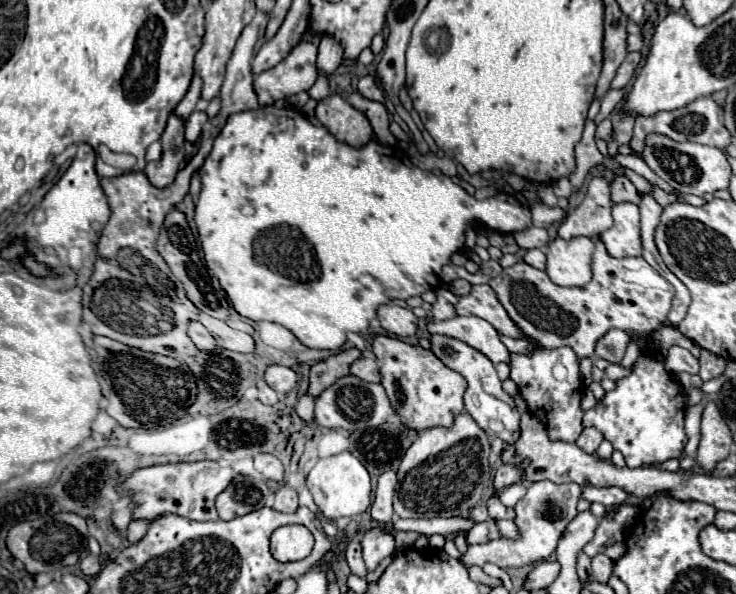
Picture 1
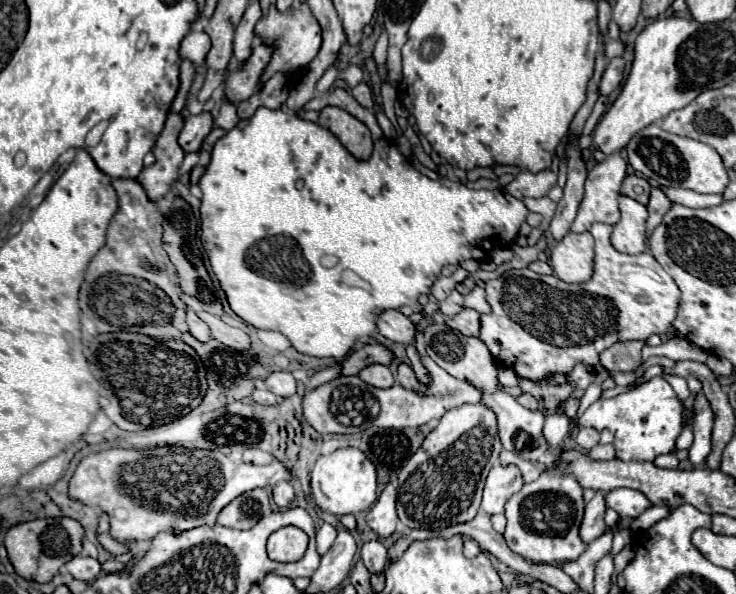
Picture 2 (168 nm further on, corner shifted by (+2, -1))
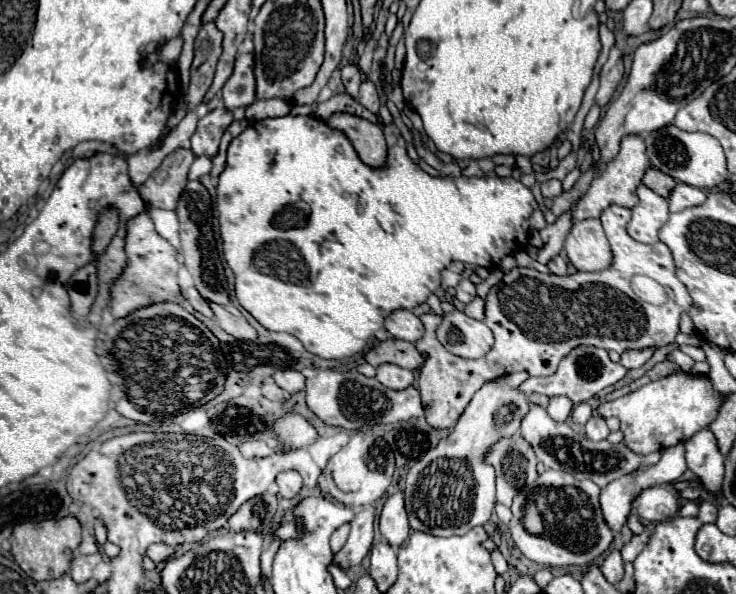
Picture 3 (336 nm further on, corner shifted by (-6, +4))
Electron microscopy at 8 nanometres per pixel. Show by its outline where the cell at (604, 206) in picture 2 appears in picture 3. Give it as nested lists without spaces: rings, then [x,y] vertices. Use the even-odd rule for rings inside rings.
[[[634,134],[624,136],[622,144],[620,144],[620,154],[592,180],[588,192],[570,206],[572,220],[578,222],[578,220],[586,220],[586,218],[598,218],[608,204],[620,204],[626,208],[634,208],[638,204],[636,188],[642,184],[642,176],[648,168],[650,168],[650,158],[646,154],[644,138],[634,136]]]

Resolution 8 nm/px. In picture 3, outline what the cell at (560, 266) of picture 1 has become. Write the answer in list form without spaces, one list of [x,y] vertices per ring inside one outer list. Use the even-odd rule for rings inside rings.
[[[598,218],[574,222],[564,250],[572,266],[582,272],[604,270],[612,262],[612,250]]]

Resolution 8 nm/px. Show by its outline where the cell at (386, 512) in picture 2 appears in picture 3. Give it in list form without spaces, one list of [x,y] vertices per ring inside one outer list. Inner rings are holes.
[[[396,492],[386,500],[382,514],[380,514],[380,532],[392,548],[400,548],[404,540],[408,538],[410,526],[408,526],[408,516],[404,510],[402,492]]]

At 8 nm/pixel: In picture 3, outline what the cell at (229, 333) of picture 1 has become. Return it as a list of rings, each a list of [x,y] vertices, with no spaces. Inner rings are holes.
[[[212,304],[212,310],[216,314],[220,328],[224,328],[234,338],[238,338],[238,340],[254,340],[256,338],[256,330],[248,324],[248,320],[244,316],[234,316],[218,304]]]

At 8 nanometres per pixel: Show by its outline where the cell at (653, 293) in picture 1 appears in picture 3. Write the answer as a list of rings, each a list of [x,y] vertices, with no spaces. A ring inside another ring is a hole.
[[[610,204],[600,220],[608,242],[612,246],[614,260],[608,268],[598,272],[574,272],[568,276],[556,276],[556,274],[542,274],[532,268],[514,268],[510,270],[500,284],[496,284],[488,296],[486,296],[486,316],[484,322],[494,332],[494,346],[490,352],[478,360],[466,360],[460,356],[454,356],[448,352],[440,340],[436,338],[436,328],[440,324],[440,318],[430,312],[422,314],[420,320],[426,328],[426,334],[422,340],[416,342],[416,348],[420,352],[428,354],[428,360],[420,368],[420,376],[416,382],[416,388],[420,392],[424,410],[426,410],[426,422],[434,428],[452,428],[458,418],[462,416],[464,408],[468,406],[474,392],[498,378],[512,372],[526,370],[530,376],[550,376],[556,372],[558,362],[576,346],[598,346],[604,350],[616,350],[618,354],[626,350],[644,350],[644,348],[662,348],[676,340],[676,334],[680,332],[680,314],[688,312],[692,306],[692,298],[688,294],[688,288],[676,278],[674,260],[670,254],[670,248],[664,242],[656,244],[642,244],[636,242],[626,232],[626,224],[630,222],[632,210],[626,206]]]

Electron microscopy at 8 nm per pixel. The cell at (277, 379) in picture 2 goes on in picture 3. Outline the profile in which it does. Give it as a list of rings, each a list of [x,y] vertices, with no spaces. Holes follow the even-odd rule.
[[[278,370],[274,374],[274,380],[282,390],[290,394],[304,390],[304,376],[298,370]]]

